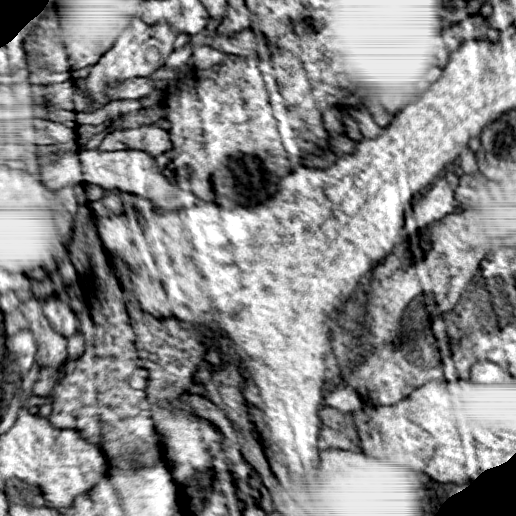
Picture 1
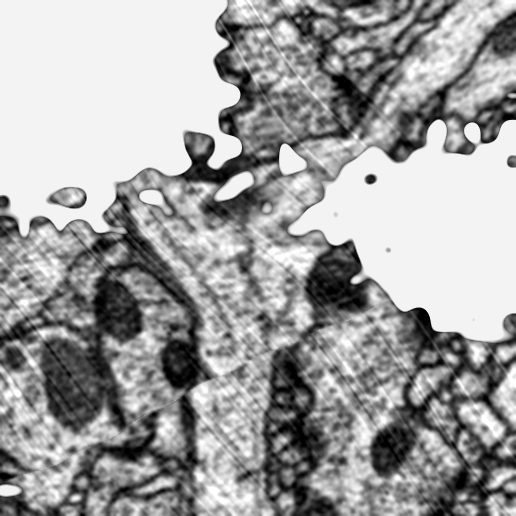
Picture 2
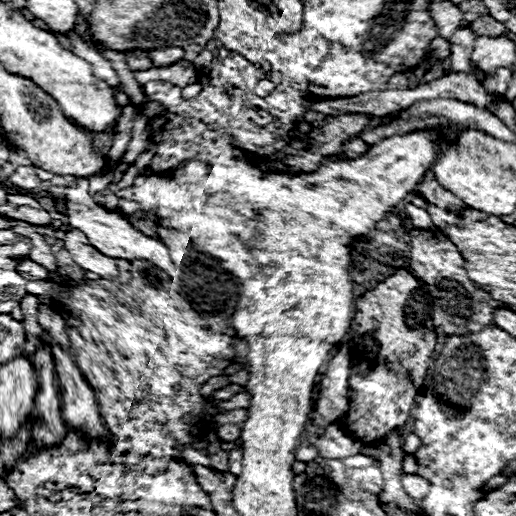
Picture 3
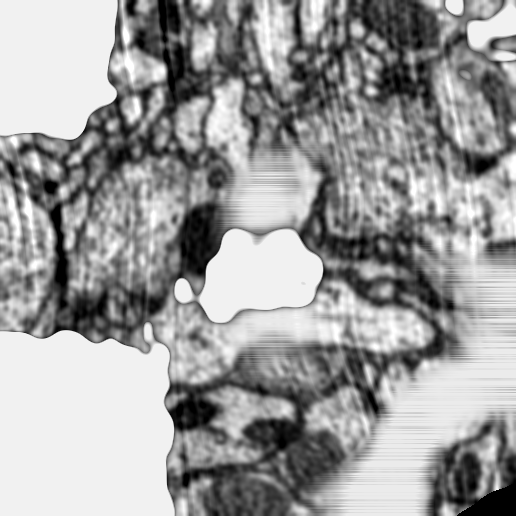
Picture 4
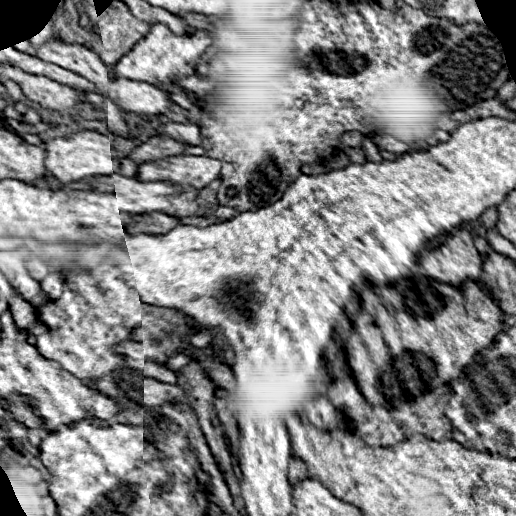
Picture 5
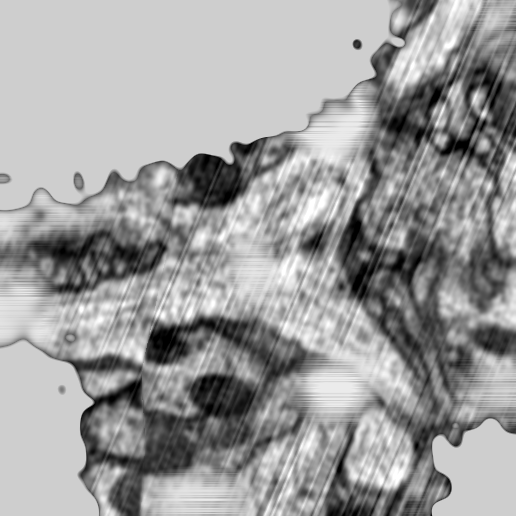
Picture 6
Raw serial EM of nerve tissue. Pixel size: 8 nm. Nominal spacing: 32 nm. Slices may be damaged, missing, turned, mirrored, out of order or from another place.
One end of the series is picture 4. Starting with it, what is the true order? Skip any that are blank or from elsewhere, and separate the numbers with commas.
4, 3, 1, 6, 2, 5

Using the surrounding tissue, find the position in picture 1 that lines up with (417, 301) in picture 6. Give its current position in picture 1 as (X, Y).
(217, 414)

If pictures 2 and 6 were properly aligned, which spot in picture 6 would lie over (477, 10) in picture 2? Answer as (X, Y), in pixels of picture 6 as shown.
(456, 17)

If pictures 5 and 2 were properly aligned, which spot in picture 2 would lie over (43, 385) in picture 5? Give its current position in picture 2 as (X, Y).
(257, 0)

